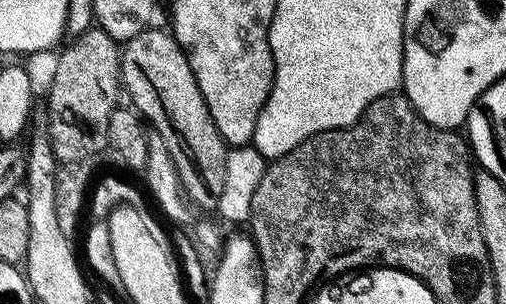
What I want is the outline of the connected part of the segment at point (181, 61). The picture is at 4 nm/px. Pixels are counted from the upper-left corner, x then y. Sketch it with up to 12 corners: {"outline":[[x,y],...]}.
{"outline":[[151,28],[123,47],[122,82],[162,94],[207,188],[230,148],[178,40]]}

